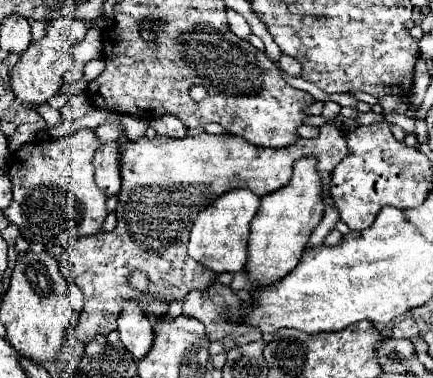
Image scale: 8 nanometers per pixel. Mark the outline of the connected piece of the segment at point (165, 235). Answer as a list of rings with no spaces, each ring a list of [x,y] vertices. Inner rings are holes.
[[[324,124],[318,138],[298,140],[296,144],[280,150],[252,146],[242,136],[234,136],[234,134],[214,136],[206,132],[192,138],[186,136],[180,140],[156,136],[154,140],[140,138],[138,142],[126,142],[122,146],[122,190],[118,194],[118,206],[116,206],[116,218],[118,218],[116,228],[112,232],[102,232],[100,236],[78,238],[70,242],[64,248],[64,252],[58,256],[58,266],[64,280],[68,284],[78,286],[86,294],[86,306],[82,308],[82,314],[76,326],[68,330],[68,336],[80,342],[92,342],[96,334],[104,334],[104,336],[110,334],[112,330],[116,330],[116,318],[106,318],[106,316],[118,314],[118,310],[122,308],[122,302],[136,300],[138,306],[142,306],[142,312],[146,312],[148,304],[156,300],[170,304],[174,300],[182,300],[192,290],[206,290],[210,282],[216,280],[216,274],[204,268],[202,264],[194,262],[186,252],[188,232],[200,210],[204,210],[218,196],[234,188],[248,188],[260,198],[266,196],[266,192],[280,190],[290,182],[294,162],[298,158],[308,158],[308,156],[316,158],[316,170],[322,178],[322,196],[330,198],[330,174],[334,166],[346,156],[346,152],[348,152],[346,134],[334,124]],[[136,268],[148,272],[150,276],[150,288],[146,294],[140,294],[128,286],[128,276]]]

